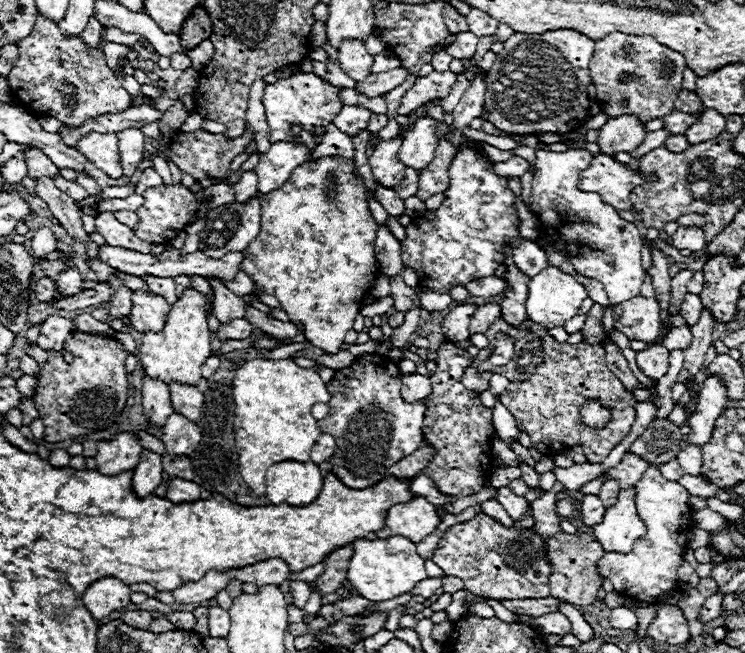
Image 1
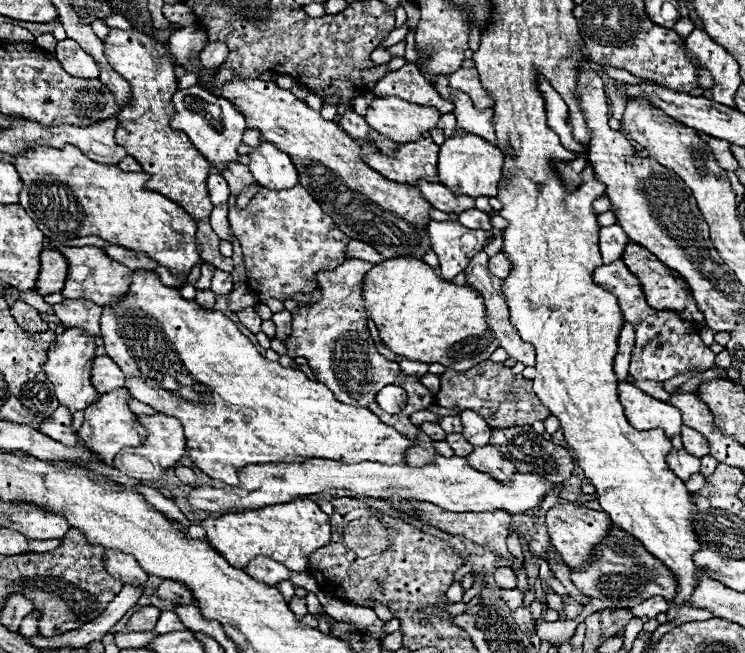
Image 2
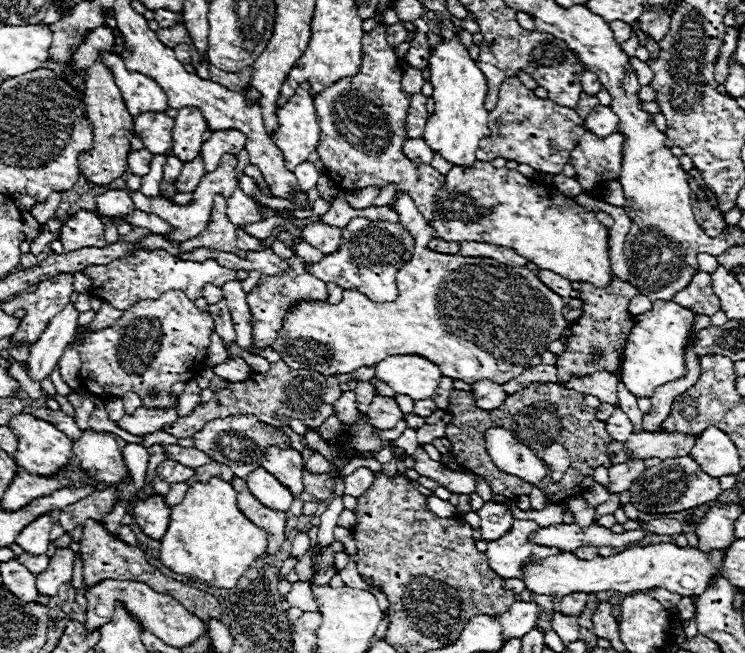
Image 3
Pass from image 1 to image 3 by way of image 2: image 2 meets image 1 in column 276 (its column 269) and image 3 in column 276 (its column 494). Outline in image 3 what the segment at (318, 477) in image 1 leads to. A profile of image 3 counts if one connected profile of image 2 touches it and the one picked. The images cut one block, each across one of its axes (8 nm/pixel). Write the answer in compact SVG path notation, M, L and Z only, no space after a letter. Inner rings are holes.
M256 468L246 478L252 494L260 498L260 502L272 510L288 510L294 502L294 496L286 486L282 486L270 472L264 468Z

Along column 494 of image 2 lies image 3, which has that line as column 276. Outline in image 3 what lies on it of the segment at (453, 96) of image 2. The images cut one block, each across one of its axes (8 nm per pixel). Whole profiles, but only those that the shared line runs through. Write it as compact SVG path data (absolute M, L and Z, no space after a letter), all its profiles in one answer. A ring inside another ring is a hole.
M302 84L296 94L278 110L278 124L280 128L274 142L280 146L288 170L294 170L300 162L308 160L320 142L314 98L310 96L308 84Z

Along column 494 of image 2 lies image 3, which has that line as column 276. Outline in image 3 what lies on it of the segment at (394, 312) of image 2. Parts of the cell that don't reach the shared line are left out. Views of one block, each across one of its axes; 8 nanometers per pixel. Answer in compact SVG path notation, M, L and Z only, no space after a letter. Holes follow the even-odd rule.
M402 194L396 202L396 212L400 214L400 224L404 224L404 228L412 234L416 246L414 246L414 254L412 254L412 260L398 272L398 278L396 278L396 284L398 284L398 298L394 302L370 302L364 294L356 292L356 290L346 290L342 300L338 304L328 304L328 302L300 302L298 306L294 306L286 318L284 318L284 328L280 330L276 342L272 344L274 350L278 350L282 354L282 360L292 366L292 368L304 368L304 370L316 370L320 374L346 374L346 372L352 372L356 368L362 368L362 366L374 366L376 362L384 360L386 356L392 356L392 354L420 354L422 358L428 358L430 362L436 362L436 366L440 366L442 374L444 376L450 376L450 378L458 378L458 380L464 380L468 384L474 384L478 380L492 380L492 382L508 382L512 380L518 372L522 372L524 368L528 366L536 366L540 364L540 356L548 350L548 344L558 340L560 338L560 332L564 332L570 322L564 318L562 314L562 306L564 306L564 298L560 298L556 292L548 290L548 286L544 286L544 282L540 282L540 278L526 266L504 266L492 258L466 258L466 256L460 256L460 254L438 254L434 250L428 248L428 242L432 240L432 226L422 218L422 214L418 212L418 208L414 206L412 198Z

